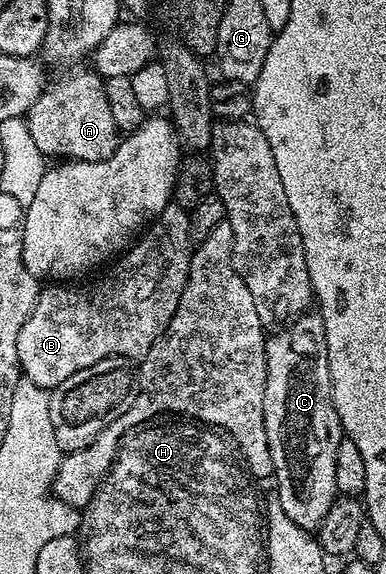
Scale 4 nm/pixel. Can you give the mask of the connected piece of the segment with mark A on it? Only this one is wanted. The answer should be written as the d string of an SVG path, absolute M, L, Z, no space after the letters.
M89 67L69 69L54 81L52 78L24 120L35 147L49 159L105 161L119 144L119 130L115 115L111 115L106 82Z

